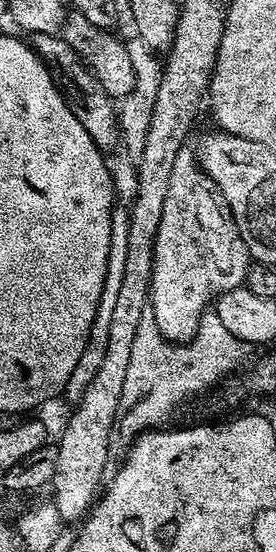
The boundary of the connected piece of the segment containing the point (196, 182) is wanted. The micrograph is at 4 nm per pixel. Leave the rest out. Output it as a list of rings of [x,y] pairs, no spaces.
[[[184,146],[173,158],[173,174],[169,178],[169,190],[161,210],[161,226],[155,239],[155,265],[151,275],[149,314],[165,339],[186,342],[195,337],[212,301],[246,281],[247,269],[253,263],[252,253],[250,256],[247,252],[250,252],[249,246],[242,240],[221,190],[214,184],[213,178],[201,169],[200,161],[190,152],[190,147]]]

